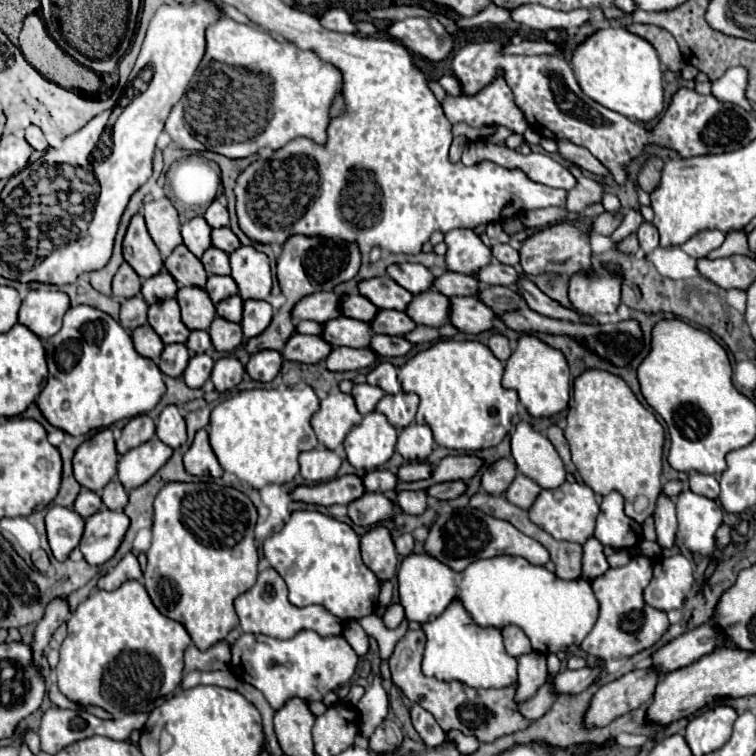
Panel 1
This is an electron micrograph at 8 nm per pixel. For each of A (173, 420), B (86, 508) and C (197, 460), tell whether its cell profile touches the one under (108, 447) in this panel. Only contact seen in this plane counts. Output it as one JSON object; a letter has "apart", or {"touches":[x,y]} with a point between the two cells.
{"A":"apart","B":{"touches":[90,490]},"C":"apart"}

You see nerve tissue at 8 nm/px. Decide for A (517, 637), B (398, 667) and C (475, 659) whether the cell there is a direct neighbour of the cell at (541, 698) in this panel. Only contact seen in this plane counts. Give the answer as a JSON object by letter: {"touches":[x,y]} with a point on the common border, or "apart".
{"A":"apart","B":{"touches":[521,715]},"C":"apart"}

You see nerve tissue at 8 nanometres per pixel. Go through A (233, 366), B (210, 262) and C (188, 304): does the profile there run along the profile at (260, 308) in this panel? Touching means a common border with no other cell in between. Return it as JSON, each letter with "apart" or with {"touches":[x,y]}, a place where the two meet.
{"A":"apart","B":"apart","C":"apart"}

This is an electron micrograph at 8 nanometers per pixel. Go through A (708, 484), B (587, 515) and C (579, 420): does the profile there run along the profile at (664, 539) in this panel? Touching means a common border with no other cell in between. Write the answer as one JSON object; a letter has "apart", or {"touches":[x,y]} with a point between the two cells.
{"A":"apart","B":"apart","C":{"touches":[656,502]}}

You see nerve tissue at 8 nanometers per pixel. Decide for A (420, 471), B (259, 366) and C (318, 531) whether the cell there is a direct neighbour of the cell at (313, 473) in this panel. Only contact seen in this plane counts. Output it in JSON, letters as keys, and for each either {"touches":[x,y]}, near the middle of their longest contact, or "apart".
{"A":"apart","B":"apart","C":"apart"}

